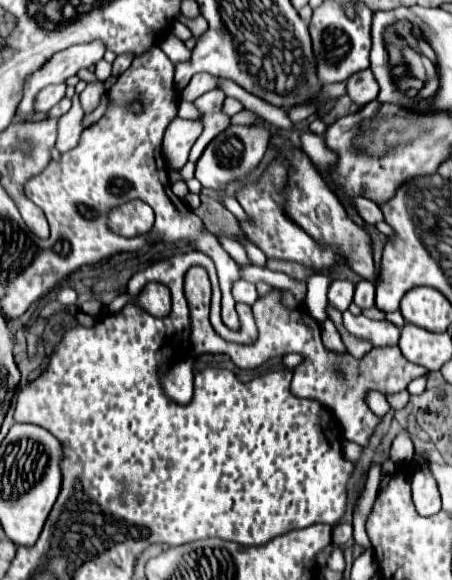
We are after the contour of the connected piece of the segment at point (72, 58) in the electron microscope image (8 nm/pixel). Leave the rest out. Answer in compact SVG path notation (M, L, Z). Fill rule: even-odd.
M86 42L78 46L70 46L58 54L54 54L42 70L28 78L24 88L24 98L16 110L18 122L24 122L26 114L34 114L34 96L48 84L60 84L66 78L74 76L80 68L90 68L98 60L102 60L106 46L102 42Z

